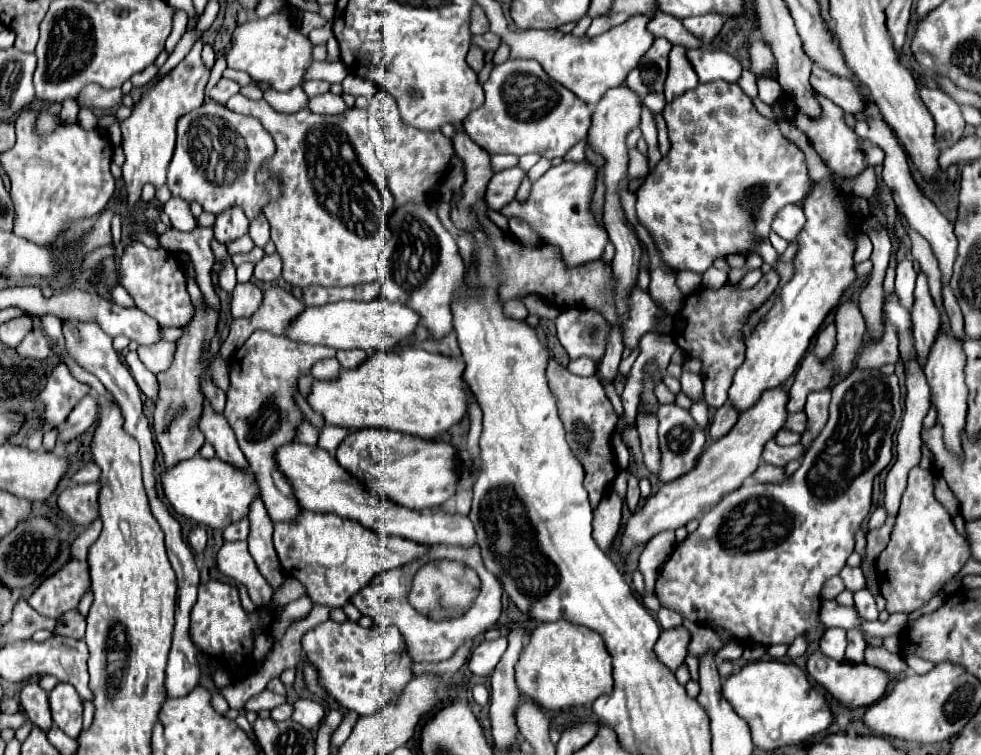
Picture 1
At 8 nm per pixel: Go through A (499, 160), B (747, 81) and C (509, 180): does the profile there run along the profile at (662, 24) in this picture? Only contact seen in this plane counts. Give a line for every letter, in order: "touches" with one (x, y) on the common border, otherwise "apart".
A: apart
B: apart
C: apart

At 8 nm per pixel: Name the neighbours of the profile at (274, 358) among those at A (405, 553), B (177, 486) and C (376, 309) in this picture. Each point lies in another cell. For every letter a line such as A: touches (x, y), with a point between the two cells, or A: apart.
A: touches (289, 520)
B: touches (256, 482)
C: touches (309, 343)

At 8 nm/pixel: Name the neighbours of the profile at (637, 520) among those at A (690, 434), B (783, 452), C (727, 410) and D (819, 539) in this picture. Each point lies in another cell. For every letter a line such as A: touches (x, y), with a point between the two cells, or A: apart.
A: touches (688, 471)
B: touches (763, 448)
C: touches (730, 429)
D: touches (722, 497)

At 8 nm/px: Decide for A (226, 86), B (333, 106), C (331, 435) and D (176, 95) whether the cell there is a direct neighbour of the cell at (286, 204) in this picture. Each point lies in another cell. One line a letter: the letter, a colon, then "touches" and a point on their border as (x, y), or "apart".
A: touches (230, 97)
B: touches (326, 114)
C: apart
D: apart

